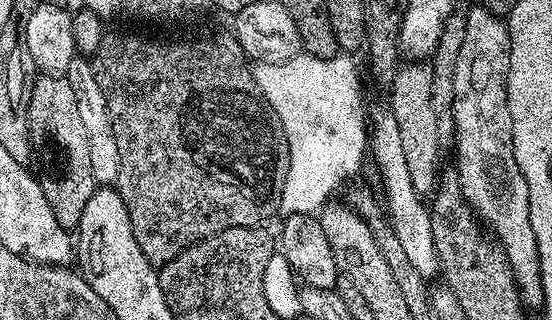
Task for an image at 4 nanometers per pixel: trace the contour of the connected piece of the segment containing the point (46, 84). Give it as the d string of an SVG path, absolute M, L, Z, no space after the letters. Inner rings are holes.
M35 75L28 102L28 130L31 145L37 149L36 164L38 160L39 166L42 167L42 172L39 171L37 177L38 185L44 190L44 198L48 198L48 206L52 206L52 214L56 214L56 222L60 222L62 228L77 229L80 214L84 214L84 206L88 206L88 198L92 198L96 181L92 174L92 158L88 151L88 133L85 132L84 122L80 119L76 93L72 91L72 86L68 86L65 75Z

